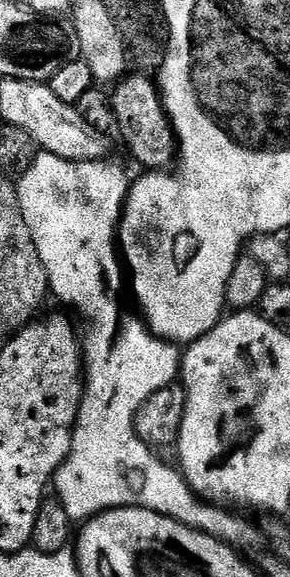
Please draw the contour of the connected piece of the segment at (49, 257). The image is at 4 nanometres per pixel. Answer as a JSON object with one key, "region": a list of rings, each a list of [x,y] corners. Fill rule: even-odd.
{"region":[[[40,152],[39,156],[35,158],[33,167],[29,167],[29,171],[25,171],[22,177],[18,178],[17,188],[19,191],[19,202],[21,203],[21,215],[33,235],[33,243],[37,247],[39,258],[47,272],[47,284],[50,292],[54,294],[54,296],[56,293],[65,304],[72,305],[72,307],[91,324],[87,329],[87,334],[84,332],[81,337],[81,361],[85,366],[85,388],[83,391],[83,399],[79,402],[79,413],[75,416],[75,428],[71,431],[71,450],[67,458],[63,460],[63,465],[59,468],[57,474],[57,481],[63,484],[59,489],[59,493],[57,493],[57,500],[70,515],[84,513],[82,516],[87,519],[95,517],[99,513],[104,513],[107,509],[148,509],[154,513],[165,515],[174,521],[180,521],[185,527],[201,531],[221,543],[230,545],[231,548],[236,551],[255,549],[259,544],[264,544],[264,534],[260,532],[260,530],[258,533],[251,522],[246,521],[243,517],[238,517],[238,515],[235,514],[238,512],[232,511],[230,508],[208,503],[202,498],[197,497],[194,491],[187,486],[187,481],[183,478],[182,472],[180,472],[174,464],[171,464],[171,466],[166,465],[163,461],[158,461],[158,459],[155,458],[156,450],[152,448],[152,446],[145,444],[145,442],[135,434],[135,413],[141,407],[141,403],[145,403],[145,399],[149,399],[149,395],[161,391],[166,385],[176,384],[177,378],[181,373],[181,349],[178,344],[165,341],[162,337],[156,337],[138,316],[135,318],[133,314],[126,313],[126,311],[123,310],[122,303],[119,302],[119,292],[122,291],[123,285],[125,289],[125,269],[121,264],[120,250],[117,248],[117,230],[123,216],[123,207],[127,203],[129,180],[127,181],[126,171],[123,170],[121,166],[114,165],[111,159],[104,159],[102,161],[66,161],[52,153]]]}

